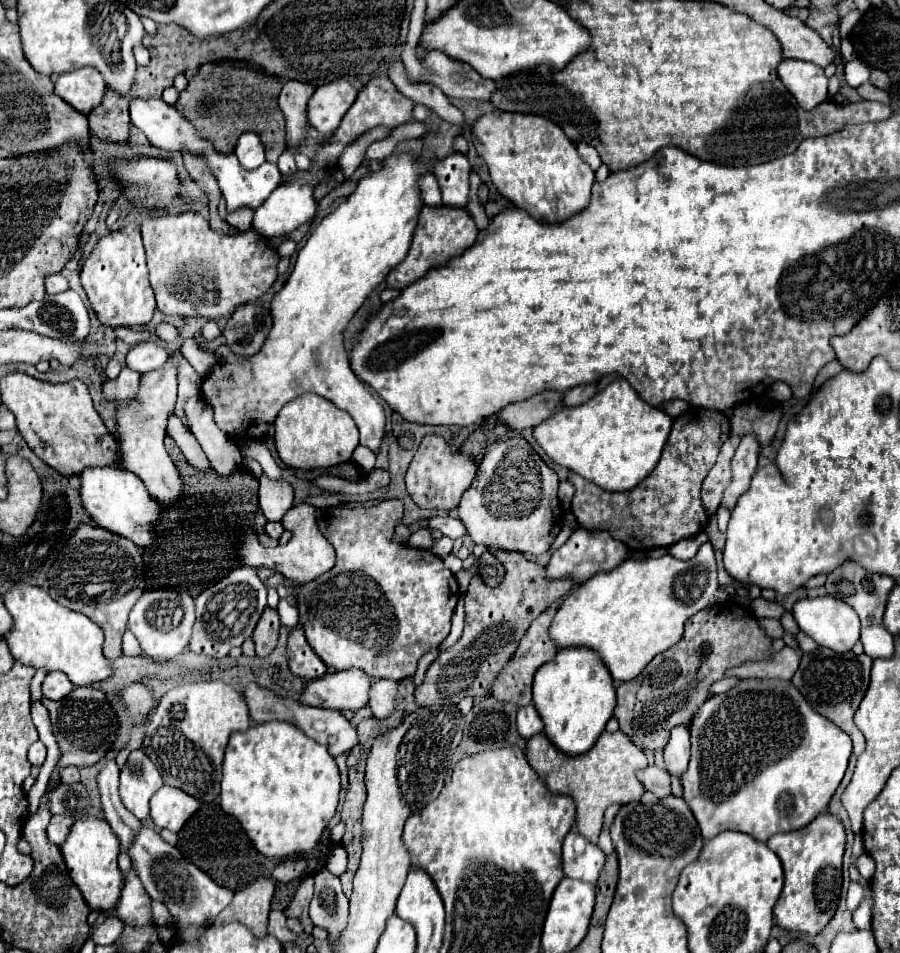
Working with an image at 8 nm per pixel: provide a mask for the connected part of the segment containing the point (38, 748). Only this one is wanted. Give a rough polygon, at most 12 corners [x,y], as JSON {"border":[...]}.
{"border":[[38,740],[28,750],[32,766],[41,766],[47,749]]}

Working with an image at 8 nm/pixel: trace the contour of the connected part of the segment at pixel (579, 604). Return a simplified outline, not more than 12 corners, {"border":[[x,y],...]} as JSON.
{"border":[[711,544],[625,560],[563,600],[557,646],[615,682],[727,600]]}

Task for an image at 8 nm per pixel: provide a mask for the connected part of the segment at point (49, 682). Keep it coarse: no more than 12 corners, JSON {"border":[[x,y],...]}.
{"border":[[51,672],[43,682],[43,696],[61,700],[73,690],[63,672]]}

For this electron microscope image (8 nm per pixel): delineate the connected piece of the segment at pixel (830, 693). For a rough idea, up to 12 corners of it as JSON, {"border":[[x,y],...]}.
{"border":[[829,648],[803,654],[791,678],[807,702],[853,740],[871,658]]}

